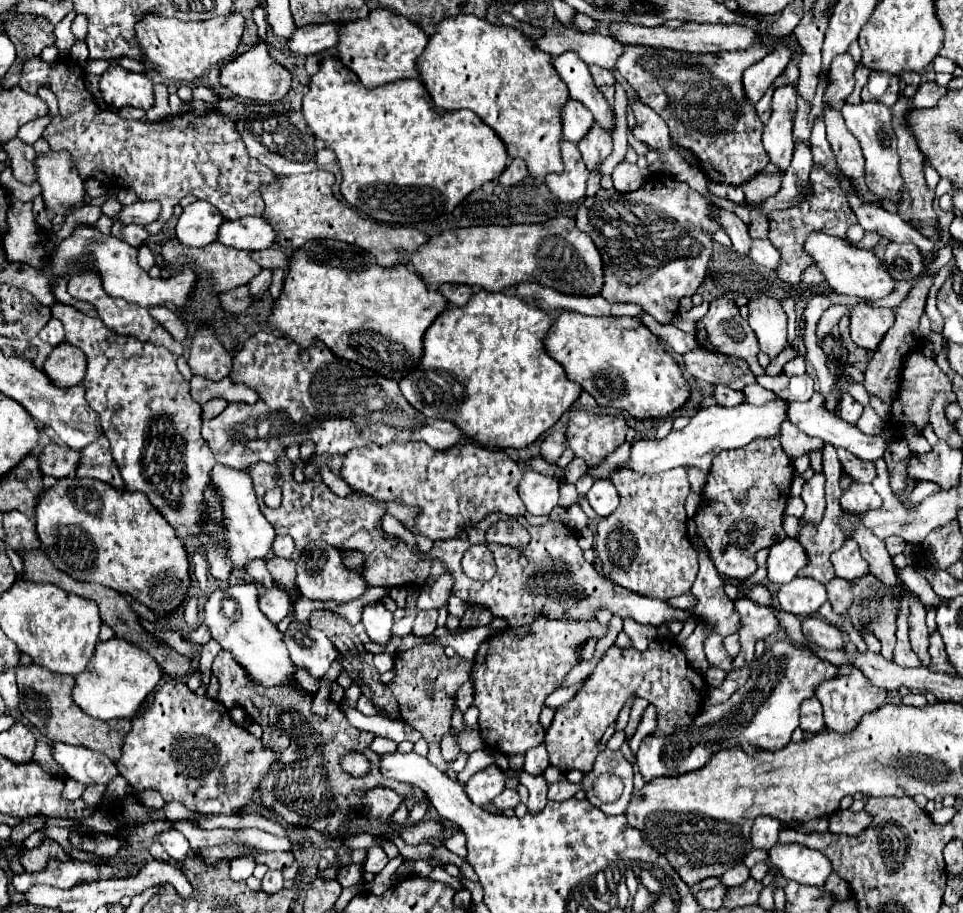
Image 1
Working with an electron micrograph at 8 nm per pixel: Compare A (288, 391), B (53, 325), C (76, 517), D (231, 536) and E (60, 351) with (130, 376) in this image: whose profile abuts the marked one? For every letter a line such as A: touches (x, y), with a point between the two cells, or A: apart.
A: touches (206, 442)
B: touches (62, 325)
C: touches (152, 505)
D: touches (210, 472)
E: touches (84, 355)

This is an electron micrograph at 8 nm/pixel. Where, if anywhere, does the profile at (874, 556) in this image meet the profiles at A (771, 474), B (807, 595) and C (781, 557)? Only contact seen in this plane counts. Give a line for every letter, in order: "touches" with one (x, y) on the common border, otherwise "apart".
A: apart
B: apart
C: apart

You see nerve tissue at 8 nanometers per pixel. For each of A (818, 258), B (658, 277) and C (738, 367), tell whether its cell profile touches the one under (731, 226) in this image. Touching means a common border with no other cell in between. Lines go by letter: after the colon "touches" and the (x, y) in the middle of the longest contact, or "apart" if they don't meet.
A: apart
B: touches (715, 218)
C: apart

